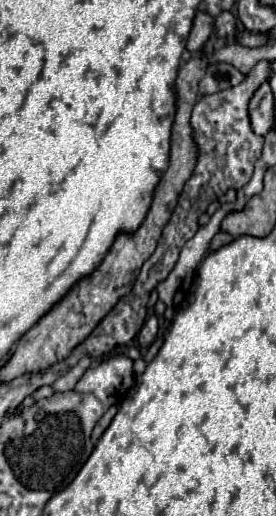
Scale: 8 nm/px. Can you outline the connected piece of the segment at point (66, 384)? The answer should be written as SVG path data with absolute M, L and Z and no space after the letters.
M83 356L83 358L77 362L77 366L73 366L69 372L65 372L63 376L59 376L59 378L55 380L53 390L55 390L55 392L69 392L69 390L73 390L75 384L79 382L79 378L83 376L83 372L89 368L89 364L91 364L91 358L89 358L89 356Z

